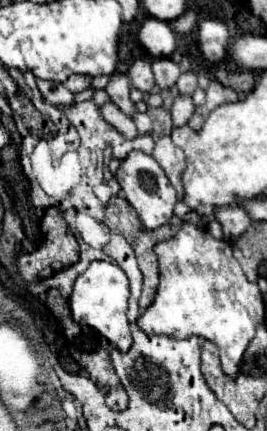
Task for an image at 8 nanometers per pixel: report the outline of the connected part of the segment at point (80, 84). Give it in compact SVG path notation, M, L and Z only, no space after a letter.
M73 75L63 83L71 93L79 93L91 87L91 77L89 75Z

